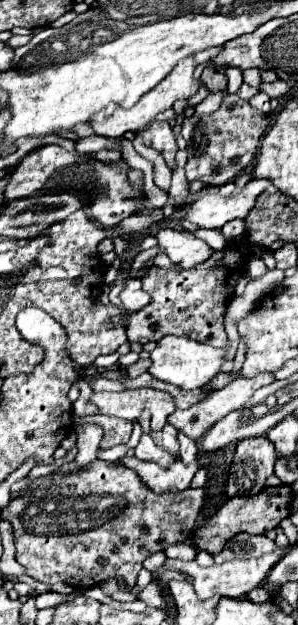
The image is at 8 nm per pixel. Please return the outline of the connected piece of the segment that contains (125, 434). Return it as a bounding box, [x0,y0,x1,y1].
[80,416,133,448]

